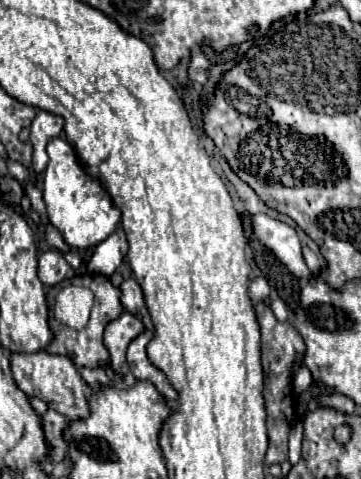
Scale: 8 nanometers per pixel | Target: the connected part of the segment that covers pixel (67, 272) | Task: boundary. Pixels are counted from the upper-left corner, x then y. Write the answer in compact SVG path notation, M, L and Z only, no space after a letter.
M49 250L39 256L39 278L47 288L51 288L67 278L73 278L73 276L75 276L75 270L67 264L67 260L63 258L61 252Z

